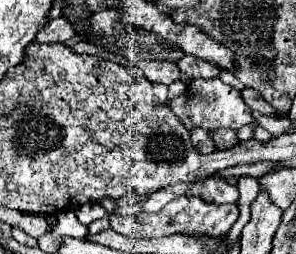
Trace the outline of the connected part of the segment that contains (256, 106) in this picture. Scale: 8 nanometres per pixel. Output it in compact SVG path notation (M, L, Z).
M244 88L244 90L242 90L242 98L244 98L244 102L246 102L252 110L256 110L256 112L260 112L260 114L266 114L266 116L272 116L272 114L274 114L272 106L270 106L256 90Z

